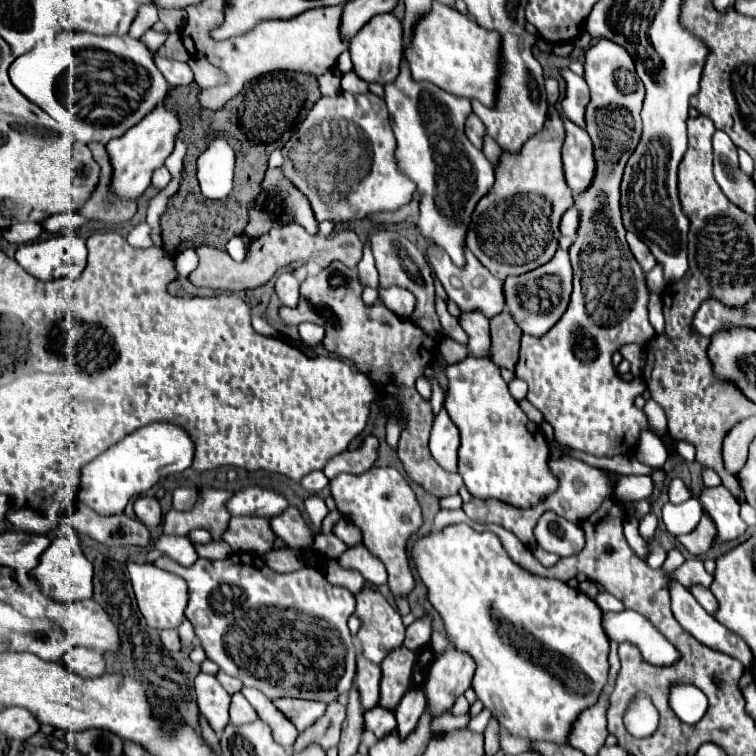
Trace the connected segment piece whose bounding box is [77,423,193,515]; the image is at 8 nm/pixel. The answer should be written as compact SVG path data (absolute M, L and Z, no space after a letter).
M151 423L129 437L109 447L105 453L95 457L81 469L81 483L77 499L101 515L123 513L127 501L133 495L145 493L159 479L175 473L183 473L193 459L193 443L187 433L171 423Z

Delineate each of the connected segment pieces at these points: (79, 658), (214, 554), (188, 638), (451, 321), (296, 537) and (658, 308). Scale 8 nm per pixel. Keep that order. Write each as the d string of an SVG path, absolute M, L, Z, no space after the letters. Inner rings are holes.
M73 647L71 651L65 653L63 663L71 673L87 677L87 679L101 677L107 667L103 653L95 649L87 649L87 647Z
M211 541L211 543L193 543L195 551L199 557L203 559L225 559L227 555L231 555L231 547L227 543L217 543L217 541Z
M185 619L183 623L181 623L181 627L177 629L179 631L179 637L181 637L181 643L187 647L187 645L191 645L191 641L193 641L193 637L195 637L195 629L193 629L193 625Z
M435 297L435 311L437 311L437 317L439 317L439 321L441 321L441 327L443 327L445 335L447 335L449 339L455 339L457 343L461 341L461 345L467 345L467 343L469 343L469 337L467 337L465 331L461 329L459 321L447 311L447 305L445 305L445 301L443 301L441 297Z
M293 507L283 511L279 517L269 519L269 527L277 537L281 537L285 543L289 543L291 549L303 549L313 543L309 525L301 517L301 513Z
M651 295L649 297L648 312L649 321L655 333L659 335L659 329L665 329L663 327L663 301L659 295Z

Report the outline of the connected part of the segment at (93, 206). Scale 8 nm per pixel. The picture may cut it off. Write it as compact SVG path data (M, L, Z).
M91 143L89 145L93 157L97 159L101 167L101 179L93 191L93 195L79 207L79 215L91 221L103 221L103 223L125 223L135 215L135 203L117 201L113 193L109 193L109 157L105 151L105 145Z

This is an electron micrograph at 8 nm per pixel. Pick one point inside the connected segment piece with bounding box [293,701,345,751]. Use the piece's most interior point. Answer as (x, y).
(326, 732)

